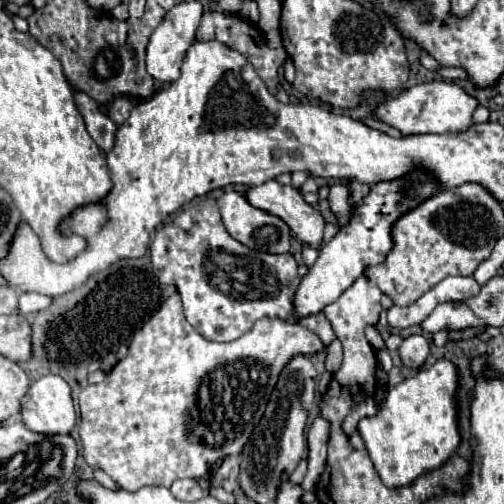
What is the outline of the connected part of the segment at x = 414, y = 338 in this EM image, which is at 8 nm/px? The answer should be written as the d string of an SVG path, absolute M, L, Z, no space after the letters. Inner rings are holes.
M409 335L403 339L403 343L399 347L399 355L401 355L401 361L409 369L417 369L425 363L425 359L429 355L429 343L423 335Z

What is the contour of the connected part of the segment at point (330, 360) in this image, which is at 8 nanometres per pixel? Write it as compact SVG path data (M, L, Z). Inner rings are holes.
M335 339L325 349L325 369L329 373L335 373L339 369L339 365L341 365L341 359L343 359L343 347L341 347L341 341Z

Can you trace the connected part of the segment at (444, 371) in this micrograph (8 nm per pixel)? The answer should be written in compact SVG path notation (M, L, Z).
M439 359L435 365L421 369L415 377L391 387L385 395L377 391L375 399L381 401L381 411L375 417L361 419L359 433L387 487L411 485L417 477L439 469L457 453L461 445L455 405L457 385L457 365L449 359Z

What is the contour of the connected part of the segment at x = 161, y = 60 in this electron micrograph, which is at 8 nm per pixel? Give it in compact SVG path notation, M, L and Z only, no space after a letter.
M183 1L165 15L161 25L149 37L149 45L147 45L147 73L153 79L157 79L161 83L177 81L185 53L193 45L195 31L201 23L201 15L203 15L203 5L199 1Z

